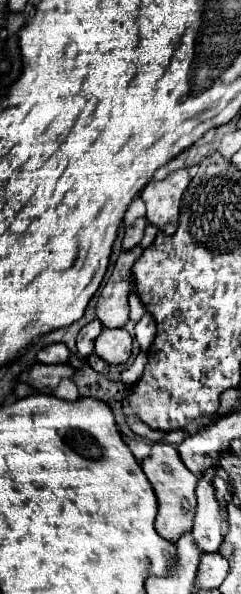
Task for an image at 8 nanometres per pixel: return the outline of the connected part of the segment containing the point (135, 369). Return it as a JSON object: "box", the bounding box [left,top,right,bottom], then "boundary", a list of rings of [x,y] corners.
{"box":[121,352,147,386],"boundary":[[[139,352],[137,358],[135,358],[135,362],[133,362],[127,370],[121,372],[123,384],[125,384],[125,386],[133,386],[133,384],[141,378],[141,374],[143,374],[143,370],[145,370],[145,364],[147,364],[147,354],[145,354],[145,352]]]}

